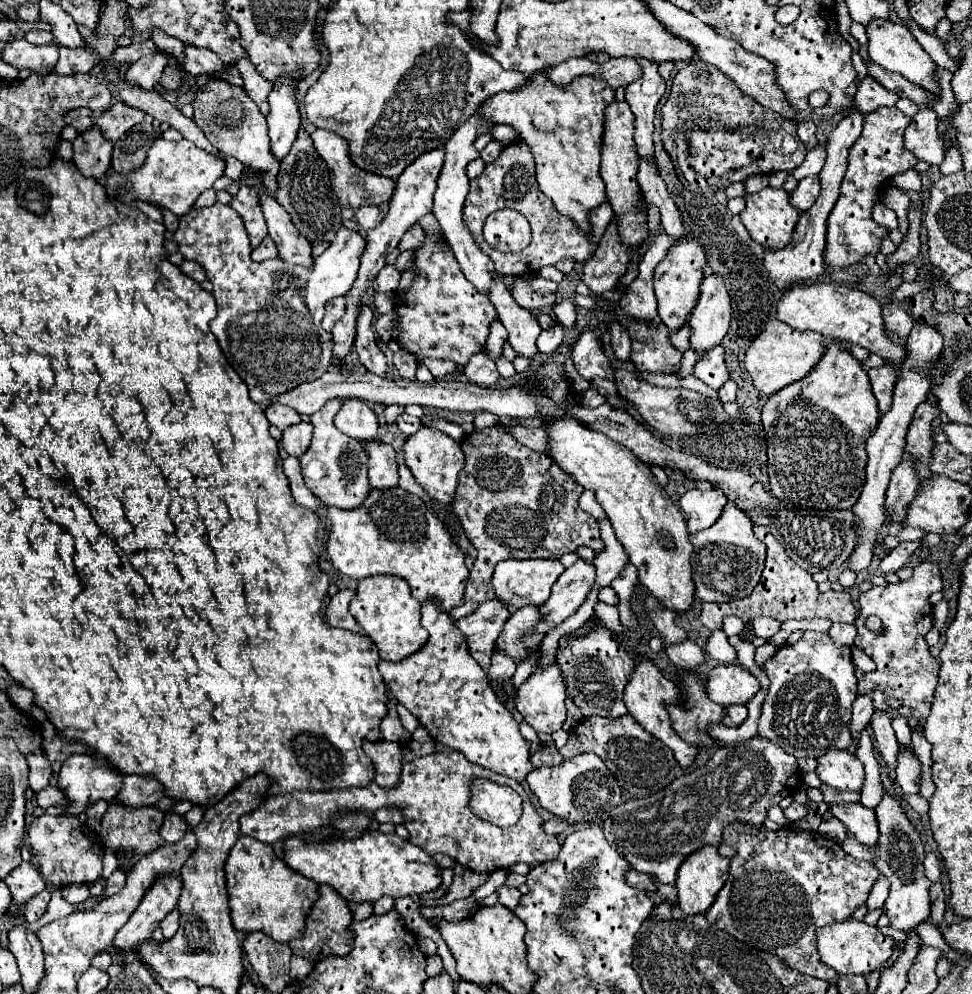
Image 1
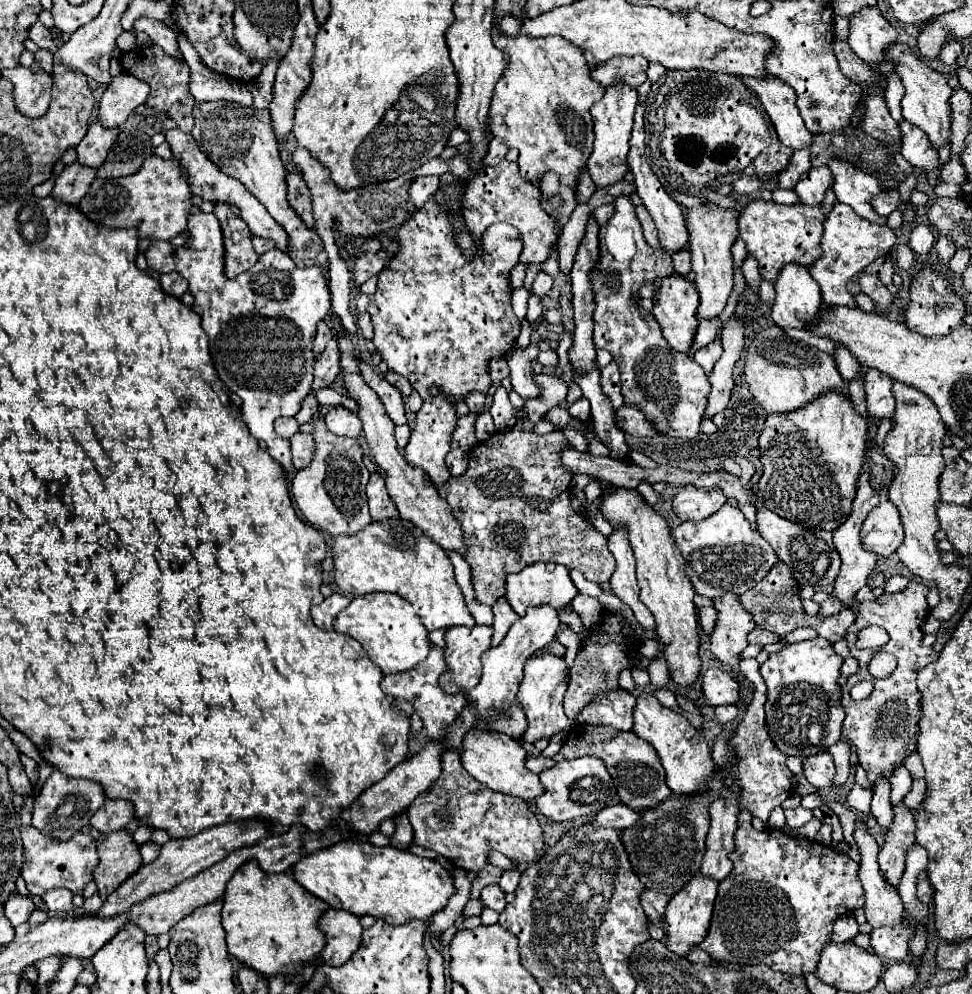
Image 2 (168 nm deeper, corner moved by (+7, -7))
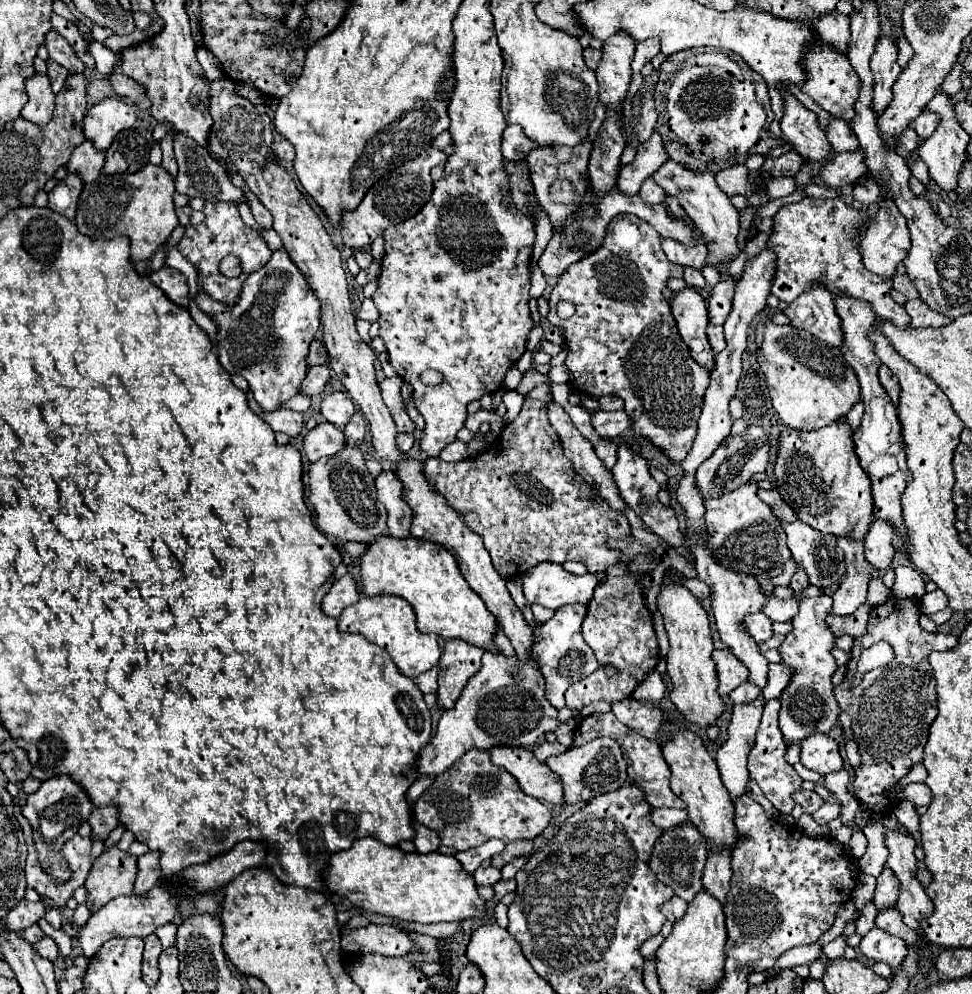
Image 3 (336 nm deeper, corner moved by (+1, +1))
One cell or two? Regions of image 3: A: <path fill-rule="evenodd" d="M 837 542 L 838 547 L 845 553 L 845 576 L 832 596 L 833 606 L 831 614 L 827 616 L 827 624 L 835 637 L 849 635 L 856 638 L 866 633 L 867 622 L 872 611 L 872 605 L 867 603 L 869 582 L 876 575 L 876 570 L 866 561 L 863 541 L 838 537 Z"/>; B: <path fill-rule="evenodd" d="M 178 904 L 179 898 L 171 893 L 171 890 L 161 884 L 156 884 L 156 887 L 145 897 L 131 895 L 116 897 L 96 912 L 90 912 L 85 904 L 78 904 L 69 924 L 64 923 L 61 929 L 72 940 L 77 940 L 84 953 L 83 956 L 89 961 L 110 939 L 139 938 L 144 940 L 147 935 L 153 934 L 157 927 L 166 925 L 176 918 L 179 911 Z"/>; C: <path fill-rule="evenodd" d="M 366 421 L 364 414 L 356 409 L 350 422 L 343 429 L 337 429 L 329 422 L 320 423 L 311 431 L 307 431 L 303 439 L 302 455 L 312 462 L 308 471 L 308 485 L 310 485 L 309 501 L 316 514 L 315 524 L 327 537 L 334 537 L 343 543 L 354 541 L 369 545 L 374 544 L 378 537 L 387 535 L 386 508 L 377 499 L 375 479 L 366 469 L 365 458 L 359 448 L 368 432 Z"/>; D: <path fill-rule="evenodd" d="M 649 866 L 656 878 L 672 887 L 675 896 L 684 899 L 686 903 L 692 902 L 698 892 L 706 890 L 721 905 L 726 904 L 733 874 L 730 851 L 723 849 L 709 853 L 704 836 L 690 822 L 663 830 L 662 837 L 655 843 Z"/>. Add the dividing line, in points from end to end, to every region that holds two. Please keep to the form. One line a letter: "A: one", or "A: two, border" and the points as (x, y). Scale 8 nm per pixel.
A: two, border (866, 603), (864, 602), (852, 614), (847, 616), (831, 614)
B: two, border (93, 912), (86, 922), (79, 927), (72, 923), (69, 924)
C: two, border (343, 429), (342, 432), (346, 441), (342, 448), (332, 456), (322, 456), (312, 462)
D: two, border (710, 853), (701, 874), (703, 889)

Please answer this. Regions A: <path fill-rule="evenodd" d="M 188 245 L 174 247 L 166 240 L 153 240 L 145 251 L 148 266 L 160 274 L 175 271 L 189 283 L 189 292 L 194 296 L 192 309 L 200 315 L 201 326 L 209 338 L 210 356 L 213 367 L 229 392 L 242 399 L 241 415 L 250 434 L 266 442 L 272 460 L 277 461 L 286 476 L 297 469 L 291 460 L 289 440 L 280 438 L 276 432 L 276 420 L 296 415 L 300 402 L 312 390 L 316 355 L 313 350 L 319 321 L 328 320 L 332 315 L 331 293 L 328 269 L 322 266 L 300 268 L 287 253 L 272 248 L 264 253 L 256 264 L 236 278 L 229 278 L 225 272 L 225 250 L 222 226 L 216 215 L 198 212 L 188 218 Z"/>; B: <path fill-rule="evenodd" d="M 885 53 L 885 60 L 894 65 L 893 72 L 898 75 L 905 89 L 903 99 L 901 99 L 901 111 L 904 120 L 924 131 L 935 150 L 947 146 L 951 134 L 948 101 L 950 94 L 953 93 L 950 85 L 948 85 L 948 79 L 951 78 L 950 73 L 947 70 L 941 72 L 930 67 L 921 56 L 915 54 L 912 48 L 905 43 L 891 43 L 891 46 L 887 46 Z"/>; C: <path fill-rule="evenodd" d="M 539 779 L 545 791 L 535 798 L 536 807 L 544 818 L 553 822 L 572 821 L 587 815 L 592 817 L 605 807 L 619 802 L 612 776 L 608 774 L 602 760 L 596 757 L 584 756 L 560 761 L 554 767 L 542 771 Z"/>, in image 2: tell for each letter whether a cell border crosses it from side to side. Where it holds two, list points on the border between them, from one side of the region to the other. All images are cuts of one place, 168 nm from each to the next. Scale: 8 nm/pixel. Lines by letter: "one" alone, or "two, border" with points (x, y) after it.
A: one
B: one
C: one

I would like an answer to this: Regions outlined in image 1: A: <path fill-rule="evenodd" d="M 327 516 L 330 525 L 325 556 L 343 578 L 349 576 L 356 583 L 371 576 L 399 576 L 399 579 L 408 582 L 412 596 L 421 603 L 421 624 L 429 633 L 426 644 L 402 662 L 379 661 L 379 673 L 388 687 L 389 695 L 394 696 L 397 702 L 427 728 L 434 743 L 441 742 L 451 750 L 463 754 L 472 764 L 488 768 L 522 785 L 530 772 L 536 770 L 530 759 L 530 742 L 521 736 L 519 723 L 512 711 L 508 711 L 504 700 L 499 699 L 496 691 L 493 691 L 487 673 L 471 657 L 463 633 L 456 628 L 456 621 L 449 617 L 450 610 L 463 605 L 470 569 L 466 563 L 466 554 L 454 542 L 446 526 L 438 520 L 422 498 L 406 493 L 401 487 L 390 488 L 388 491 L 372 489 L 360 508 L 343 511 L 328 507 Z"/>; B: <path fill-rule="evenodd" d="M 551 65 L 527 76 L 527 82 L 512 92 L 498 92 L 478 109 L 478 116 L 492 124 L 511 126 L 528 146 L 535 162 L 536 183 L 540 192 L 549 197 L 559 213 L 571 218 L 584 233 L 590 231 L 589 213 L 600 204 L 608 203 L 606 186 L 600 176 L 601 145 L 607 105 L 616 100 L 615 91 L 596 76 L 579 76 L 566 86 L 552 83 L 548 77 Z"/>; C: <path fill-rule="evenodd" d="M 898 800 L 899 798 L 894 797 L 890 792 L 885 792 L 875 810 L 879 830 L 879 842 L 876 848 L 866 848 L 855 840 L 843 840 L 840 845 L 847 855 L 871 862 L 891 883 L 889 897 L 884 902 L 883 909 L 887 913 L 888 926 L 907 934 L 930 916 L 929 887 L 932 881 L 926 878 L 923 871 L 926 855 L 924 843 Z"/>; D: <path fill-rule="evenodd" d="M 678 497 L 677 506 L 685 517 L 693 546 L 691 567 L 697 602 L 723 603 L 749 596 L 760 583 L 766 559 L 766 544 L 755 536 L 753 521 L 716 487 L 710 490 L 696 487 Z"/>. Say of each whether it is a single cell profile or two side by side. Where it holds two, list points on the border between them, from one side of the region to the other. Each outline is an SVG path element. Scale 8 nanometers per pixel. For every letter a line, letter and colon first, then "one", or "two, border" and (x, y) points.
A: two, border (421, 603), (433, 601), (441, 611), (448, 613)
B: one
C: one
D: two, border (727, 500), (718, 518), (711, 525), (690, 533)

